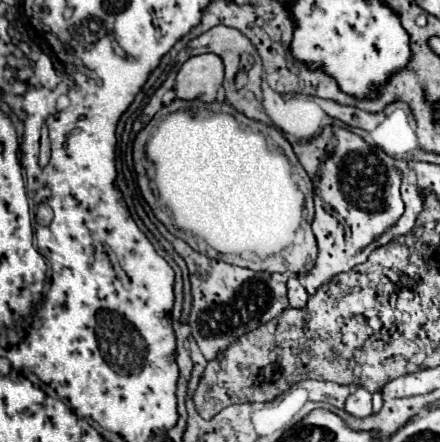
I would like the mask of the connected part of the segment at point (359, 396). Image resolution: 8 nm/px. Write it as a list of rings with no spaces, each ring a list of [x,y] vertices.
[[[360,386],[356,392],[352,392],[352,394],[348,396],[344,408],[346,408],[348,414],[366,418],[366,416],[372,414],[372,394],[370,394],[364,386]]]

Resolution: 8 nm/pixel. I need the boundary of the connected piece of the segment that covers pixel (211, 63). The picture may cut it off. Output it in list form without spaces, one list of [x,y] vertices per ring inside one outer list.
[[[200,54],[188,58],[178,70],[176,94],[182,100],[202,100],[214,102],[216,92],[224,80],[224,64],[218,54]]]

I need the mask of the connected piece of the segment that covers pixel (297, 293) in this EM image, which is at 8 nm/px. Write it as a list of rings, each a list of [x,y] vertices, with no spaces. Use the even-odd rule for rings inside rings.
[[[290,276],[290,278],[288,278],[288,300],[290,300],[290,306],[292,306],[292,308],[304,308],[306,300],[308,300],[308,292],[306,292],[306,288],[298,282],[296,276]]]

